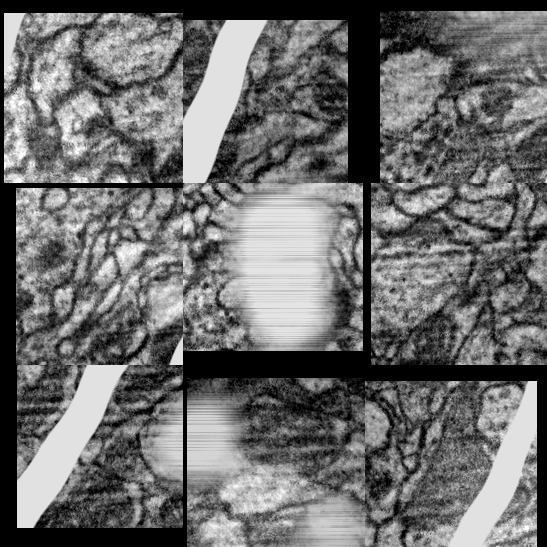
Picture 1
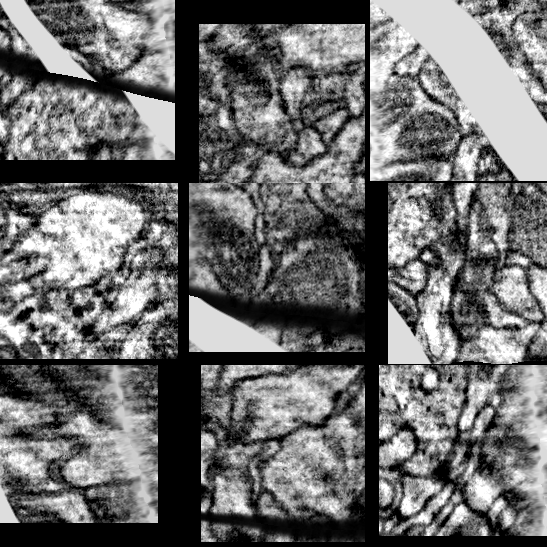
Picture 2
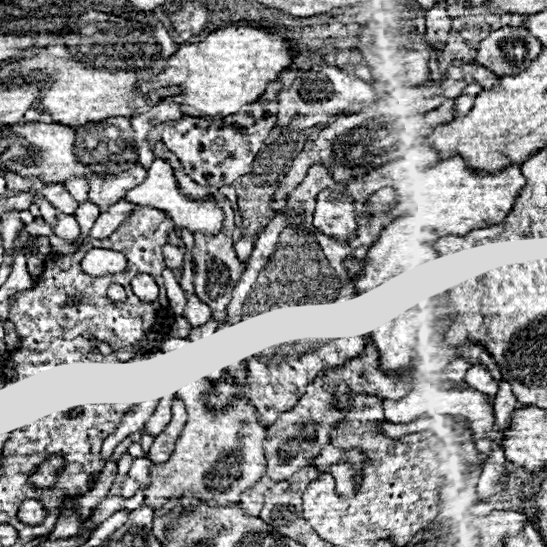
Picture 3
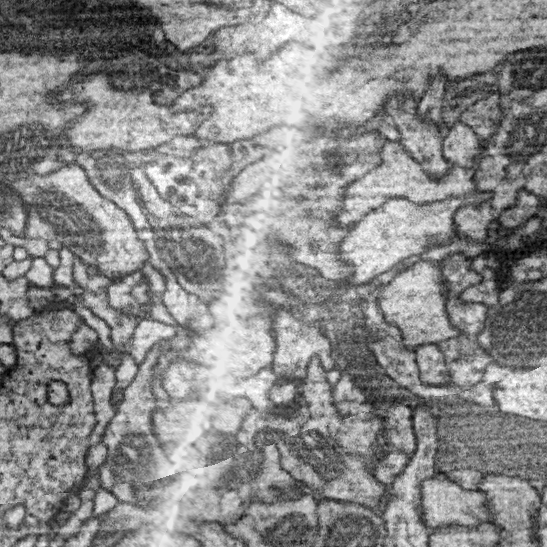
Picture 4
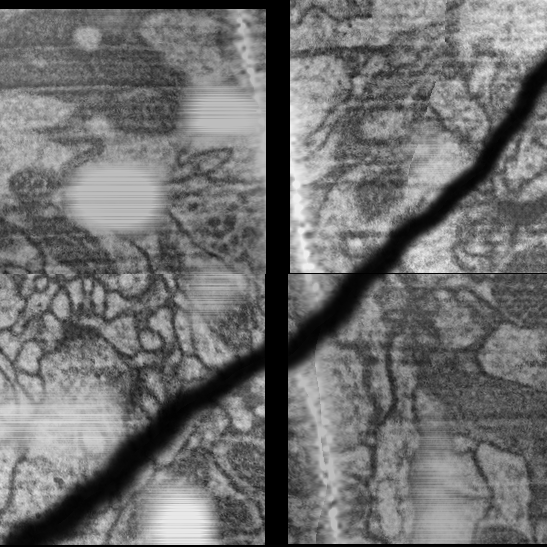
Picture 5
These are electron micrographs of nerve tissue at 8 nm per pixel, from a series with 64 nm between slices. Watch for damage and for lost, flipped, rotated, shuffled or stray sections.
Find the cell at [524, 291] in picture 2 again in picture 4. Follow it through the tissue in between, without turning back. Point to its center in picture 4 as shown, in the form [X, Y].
[444, 503]

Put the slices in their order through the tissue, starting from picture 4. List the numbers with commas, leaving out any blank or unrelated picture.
4, 5, 2, 3, 1

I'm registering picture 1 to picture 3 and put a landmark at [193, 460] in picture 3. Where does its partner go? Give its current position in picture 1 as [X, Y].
[178, 237]

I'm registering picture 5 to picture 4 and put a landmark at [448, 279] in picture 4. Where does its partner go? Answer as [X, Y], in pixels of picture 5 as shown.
[455, 232]

